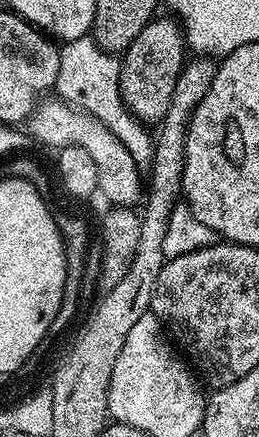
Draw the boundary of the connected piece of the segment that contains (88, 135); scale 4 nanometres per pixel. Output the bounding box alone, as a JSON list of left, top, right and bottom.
[27,99,143,207]

